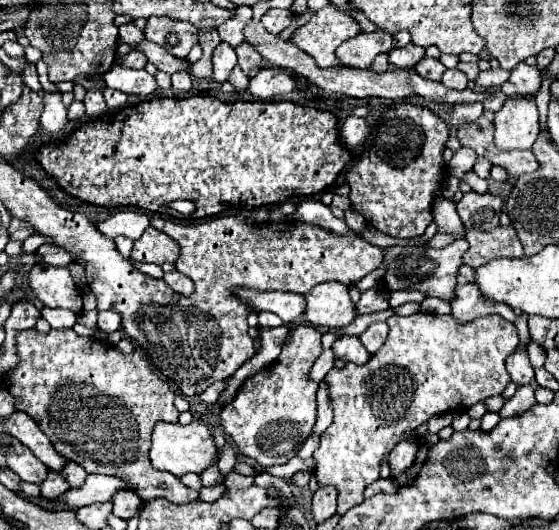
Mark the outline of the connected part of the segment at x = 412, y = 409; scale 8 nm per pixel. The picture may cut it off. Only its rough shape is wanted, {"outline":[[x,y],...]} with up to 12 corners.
{"outline":[[494,314],[388,318],[368,364],[332,368],[314,452],[338,514],[434,414],[510,382]]}

